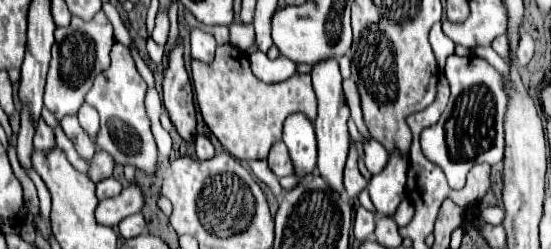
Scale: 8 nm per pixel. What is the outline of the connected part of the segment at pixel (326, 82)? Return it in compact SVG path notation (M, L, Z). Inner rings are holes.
M326 58L326 60L316 62L312 66L310 76L312 76L312 86L318 98L318 116L314 120L316 138L318 138L318 172L322 174L322 178L326 178L326 182L330 182L334 190L342 192L344 190L342 172L344 172L344 164L346 164L346 156L350 148L350 134L348 134L350 110L342 92L342 76L338 68L338 60Z

